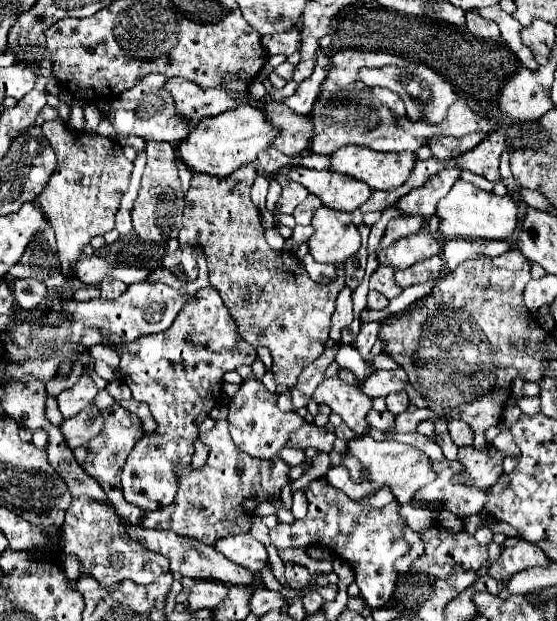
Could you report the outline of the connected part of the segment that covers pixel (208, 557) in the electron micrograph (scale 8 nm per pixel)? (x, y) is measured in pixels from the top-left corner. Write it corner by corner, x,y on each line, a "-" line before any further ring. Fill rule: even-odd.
123,522
123,526
129,538
143,542
143,546
147,546
147,550
151,552
159,552
165,558
169,558
171,572
181,572
181,576
189,576
195,580
215,580
215,582
219,580
223,584
251,584
253,582
253,574
249,570
229,562
221,552
217,552
213,546
199,542
197,538
183,538
171,530
147,530
131,522

